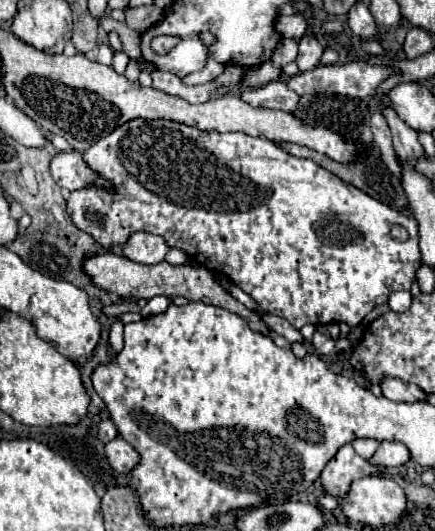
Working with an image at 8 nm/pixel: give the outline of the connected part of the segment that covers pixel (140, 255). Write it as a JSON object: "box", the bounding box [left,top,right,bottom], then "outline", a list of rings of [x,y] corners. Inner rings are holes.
{"box":[123,232,169,264],"outline":[[[145,232],[133,234],[129,242],[123,246],[123,256],[139,264],[159,264],[163,262],[167,252],[169,246],[161,236],[153,236]]]}

